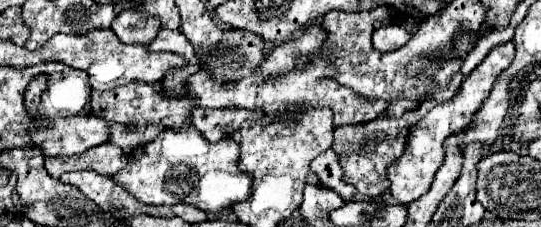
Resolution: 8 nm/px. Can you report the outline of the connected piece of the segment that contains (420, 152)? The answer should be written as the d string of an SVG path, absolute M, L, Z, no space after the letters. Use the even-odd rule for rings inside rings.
M511 41L493 47L489 51L489 55L475 67L475 71L463 81L459 93L451 101L447 101L443 105L437 105L417 125L411 127L403 157L399 161L395 161L389 167L389 171L387 171L387 179L391 181L391 195L399 203L409 205L409 203L413 203L415 199L419 199L421 195L425 195L429 191L433 175L443 165L443 159L445 159L445 155L443 155L443 139L447 135L455 133L455 131L461 131L471 121L471 115L479 109L483 99L487 99L495 79L501 75L503 69L507 69L511 65L513 55L515 55L515 45Z

